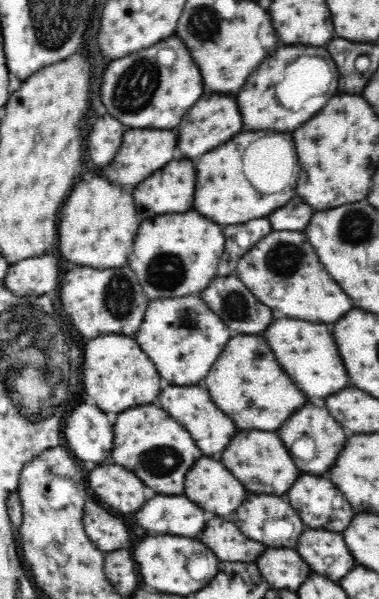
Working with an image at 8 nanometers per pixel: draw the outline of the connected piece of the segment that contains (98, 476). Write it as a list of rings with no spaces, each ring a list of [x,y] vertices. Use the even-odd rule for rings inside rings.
[[[122,466],[94,468],[88,482],[100,500],[110,502],[120,512],[136,512],[144,504],[144,482]]]

